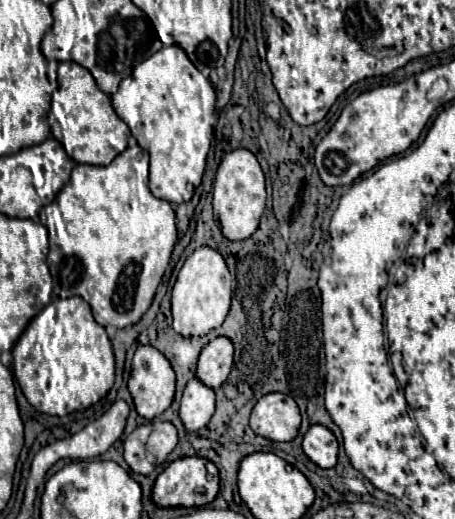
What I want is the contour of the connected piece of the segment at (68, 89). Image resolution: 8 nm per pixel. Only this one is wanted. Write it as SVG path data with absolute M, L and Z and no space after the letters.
M75 61L59 63L57 91L53 93L51 113L61 123L63 147L71 159L87 165L109 165L119 153L125 151L129 141L129 127L117 117L111 97L103 93L91 73Z

